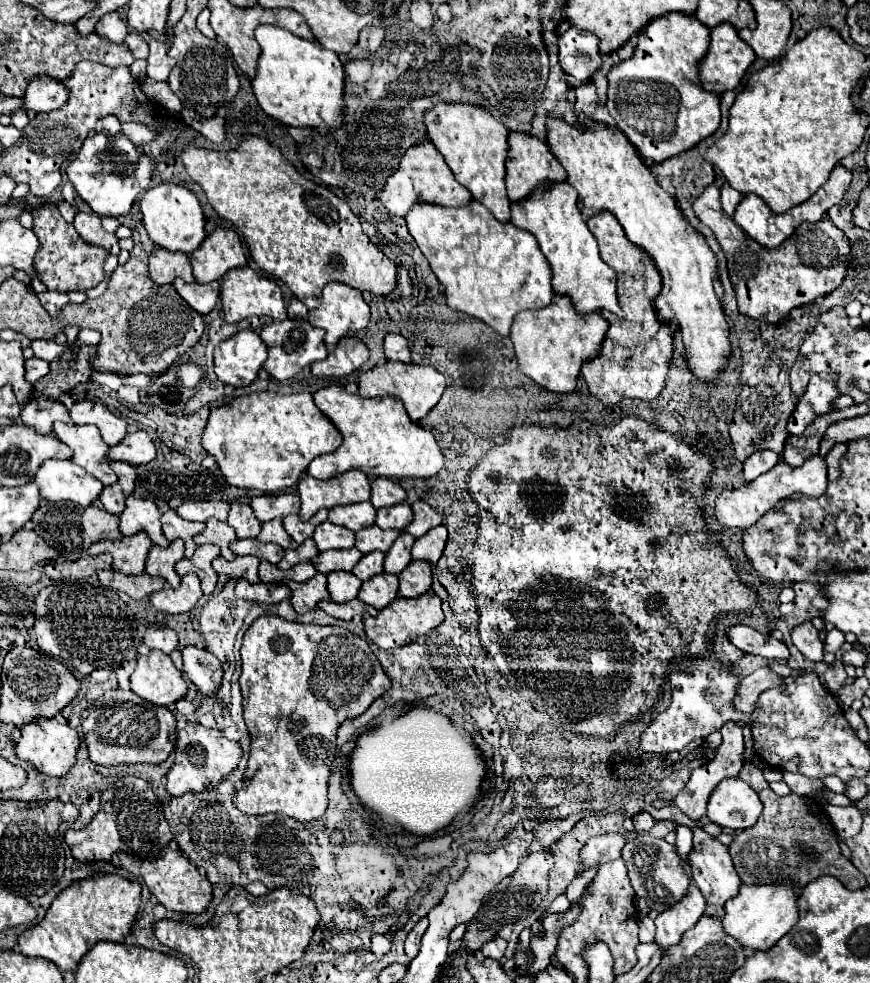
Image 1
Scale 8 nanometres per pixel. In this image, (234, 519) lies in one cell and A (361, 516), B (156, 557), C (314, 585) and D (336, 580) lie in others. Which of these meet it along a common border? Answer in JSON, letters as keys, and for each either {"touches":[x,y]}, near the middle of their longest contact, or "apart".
{"A":"apart","B":"apart","C":"apart","D":"apart"}

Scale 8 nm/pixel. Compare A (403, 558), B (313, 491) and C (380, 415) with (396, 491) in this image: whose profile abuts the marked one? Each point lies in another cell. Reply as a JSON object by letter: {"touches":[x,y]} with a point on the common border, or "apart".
{"A":"apart","B":{"touches":[370,490]},"C":{"touches":[388,477]}}

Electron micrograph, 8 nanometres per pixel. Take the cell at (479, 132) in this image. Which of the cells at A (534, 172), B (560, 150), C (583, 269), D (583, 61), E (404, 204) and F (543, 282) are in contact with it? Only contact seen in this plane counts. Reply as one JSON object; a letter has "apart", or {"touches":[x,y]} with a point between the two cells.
{"A":{"touches":[505,168]},"B":"apart","C":{"touches":[510,212]},"D":"apart","E":{"touches":[451,170]},"F":{"touches":[491,212]}}

